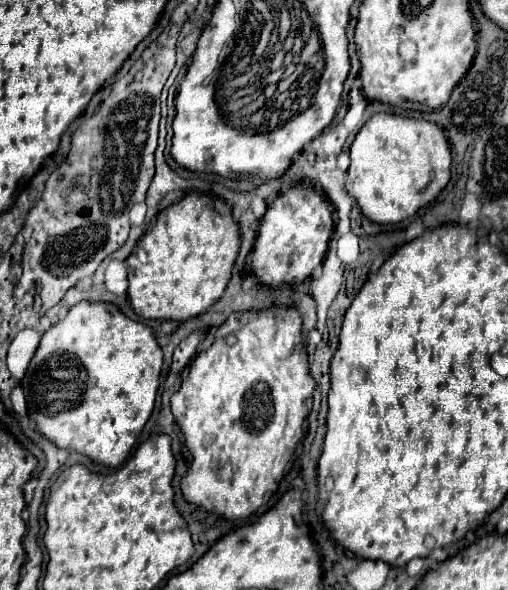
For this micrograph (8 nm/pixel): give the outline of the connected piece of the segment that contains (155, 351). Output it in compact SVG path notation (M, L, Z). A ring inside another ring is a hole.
M80 302L70 308L66 318L44 332L36 354L28 364L22 390L36 428L54 446L84 454L96 464L120 468L130 456L154 410L160 372L162 350L154 338L154 332L146 324L126 318L114 304Z

